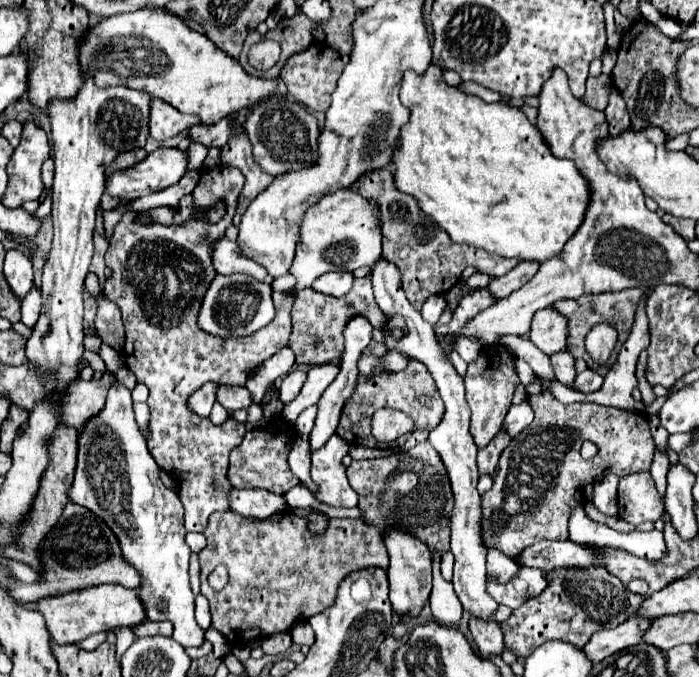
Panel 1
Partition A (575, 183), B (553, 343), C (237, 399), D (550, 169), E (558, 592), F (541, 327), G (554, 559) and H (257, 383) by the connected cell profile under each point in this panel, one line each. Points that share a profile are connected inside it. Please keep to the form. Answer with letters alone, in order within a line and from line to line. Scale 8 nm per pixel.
A D
B F
C
E
G
H

